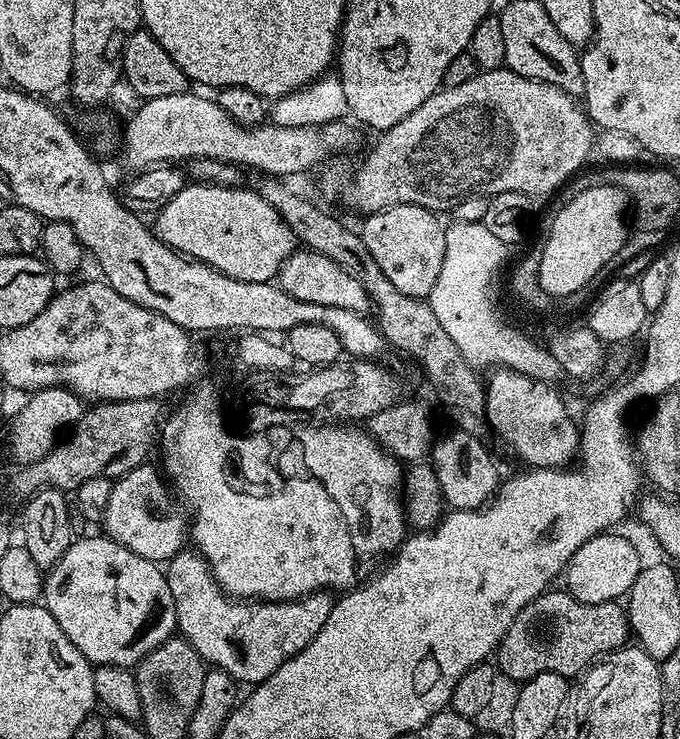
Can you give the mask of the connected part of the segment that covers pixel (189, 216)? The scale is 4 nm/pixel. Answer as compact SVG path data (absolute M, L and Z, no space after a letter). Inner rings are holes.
M203 182L185 183L182 190L178 190L178 194L174 194L174 198L170 198L170 202L166 202L155 213L154 231L156 237L166 246L170 246L174 251L182 253L183 256L191 256L193 260L200 260L204 264L210 265L212 268L218 269L222 274L226 274L230 278L238 278L242 282L262 282L263 284L275 281L280 275L280 267L282 267L293 252L297 251L298 241L296 235L290 230L290 226L286 226L286 222L278 214L278 210L274 210L274 206L270 206L265 198L248 186L237 186L235 188L227 188L221 184L206 184Z

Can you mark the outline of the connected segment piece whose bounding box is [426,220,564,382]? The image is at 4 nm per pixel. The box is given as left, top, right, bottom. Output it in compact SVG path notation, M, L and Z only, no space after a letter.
M456 220L445 227L444 237L446 254L442 258L442 270L438 270L438 282L434 282L426 299L442 330L446 330L454 346L458 346L462 358L477 370L492 364L521 372L535 380L559 381L564 371L558 358L550 355L547 347L540 345L539 348L530 337L507 324L503 314L496 309L496 287L500 284L504 259L510 252L509 245L503 244L491 230L486 230L482 222Z

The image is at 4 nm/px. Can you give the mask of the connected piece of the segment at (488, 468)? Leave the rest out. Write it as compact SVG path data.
M451 430L433 443L430 463L438 478L438 486L444 495L444 503L449 509L483 508L496 494L496 464L484 446L484 440L472 432Z

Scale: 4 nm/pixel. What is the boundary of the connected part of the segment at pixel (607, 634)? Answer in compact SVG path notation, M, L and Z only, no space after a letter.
M549 590L531 600L510 622L510 630L494 653L494 664L500 674L517 682L543 672L576 678L597 658L625 647L624 639L629 636L628 613L619 603L580 604L567 591Z

